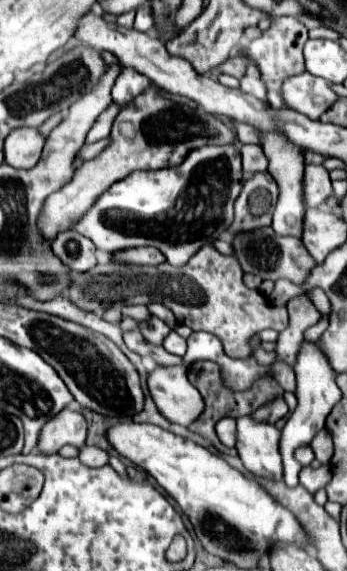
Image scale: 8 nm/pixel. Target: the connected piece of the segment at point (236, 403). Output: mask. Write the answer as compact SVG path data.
M196 361L188 367L188 379L190 383L200 391L200 395L204 397L204 403L206 403L206 409L204 413L200 415L200 419L196 419L196 423L192 423L192 427L188 427L190 431L202 435L204 439L208 439L220 453L224 453L224 445L218 441L216 437L216 431L214 431L214 425L222 419L222 417L240 417L240 415L250 415L256 411L256 407L268 403L268 399L272 399L272 395L282 395L282 387L278 385L276 379L272 379L274 375L272 373L266 373L266 375L260 375L248 389L244 391L236 391L236 389L230 389L226 383L224 383L224 377L222 377L222 369L220 365L212 363L212 361Z

